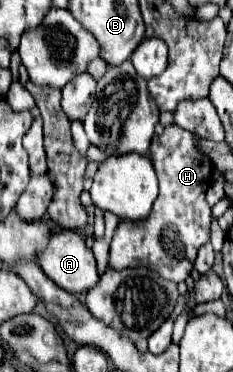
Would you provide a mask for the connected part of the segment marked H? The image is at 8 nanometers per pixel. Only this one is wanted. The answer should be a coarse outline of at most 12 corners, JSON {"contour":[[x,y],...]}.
{"contour":[[168,124],[150,158],[160,194],[120,220],[114,270],[184,282],[210,242],[214,164]]}

